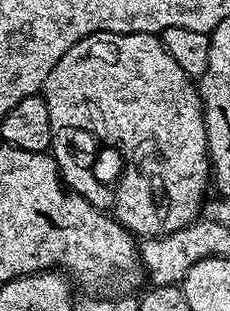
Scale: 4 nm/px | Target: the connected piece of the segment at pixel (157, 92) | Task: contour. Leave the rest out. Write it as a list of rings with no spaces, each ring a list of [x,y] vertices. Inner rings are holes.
[[[94,32],[86,36],[81,42],[77,42],[64,54],[60,62],[50,71],[49,78],[43,84],[42,96],[49,109],[51,128],[51,155],[58,164],[59,174],[64,184],[71,188],[74,184],[83,184],[83,196],[99,198],[104,183],[96,181],[94,176],[85,172],[92,155],[96,153],[94,147],[97,141],[107,146],[106,149],[115,150],[123,144],[131,144],[131,136],[135,136],[135,100],[175,100],[171,108],[163,104],[159,112],[155,112],[155,120],[151,120],[151,136],[159,136],[163,128],[175,128],[179,124],[179,184],[171,184],[169,202],[161,206],[162,221],[157,226],[160,233],[176,232],[186,224],[200,219],[203,208],[203,195],[209,192],[210,157],[207,154],[207,135],[203,120],[203,104],[196,83],[185,74],[185,70],[173,61],[173,56],[165,51],[162,39],[156,33],[134,32],[129,35],[121,35],[116,32]],[[115,112],[131,112],[131,116],[123,116],[123,124],[103,124],[103,120],[119,120]]]

